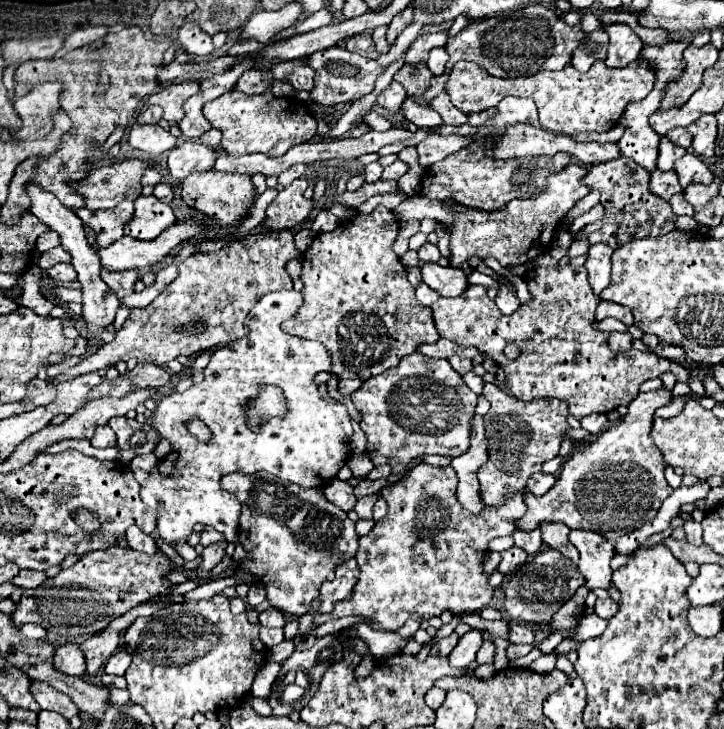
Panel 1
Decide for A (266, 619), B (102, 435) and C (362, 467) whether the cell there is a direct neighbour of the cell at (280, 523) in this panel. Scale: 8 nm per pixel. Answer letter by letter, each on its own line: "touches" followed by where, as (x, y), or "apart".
A: touches (278, 609)
B: apart
C: apart

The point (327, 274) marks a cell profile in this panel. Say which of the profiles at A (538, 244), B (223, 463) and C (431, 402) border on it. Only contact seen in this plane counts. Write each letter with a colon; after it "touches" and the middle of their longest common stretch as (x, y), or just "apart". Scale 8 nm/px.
A: touches (396, 216)
B: touches (304, 337)
C: touches (392, 367)

